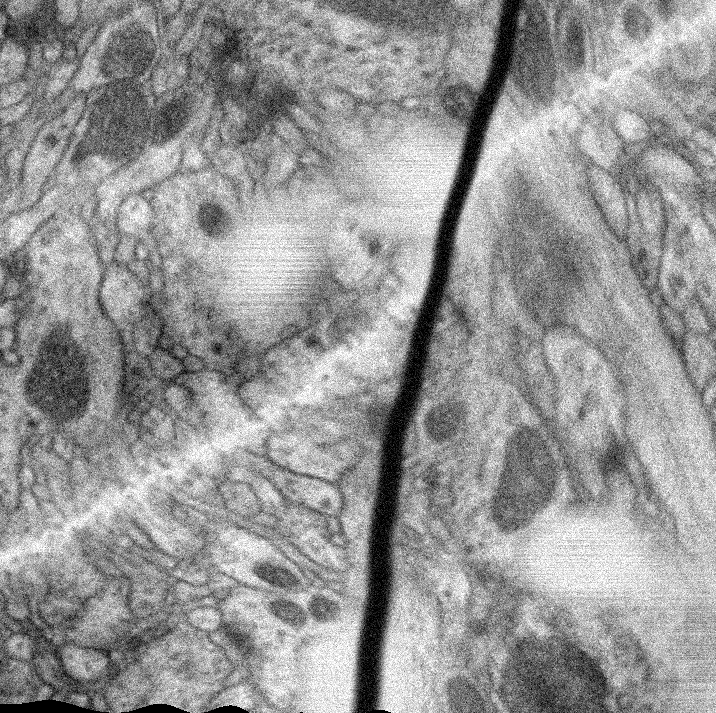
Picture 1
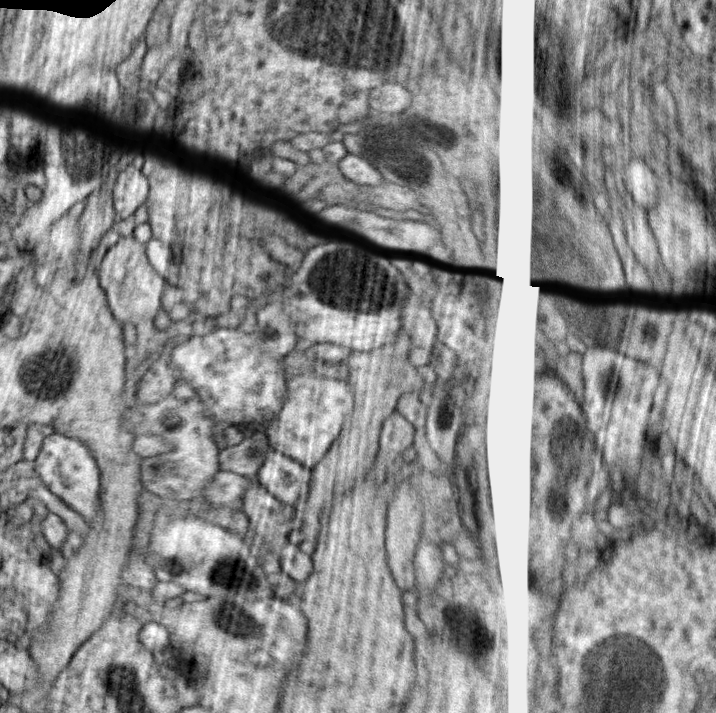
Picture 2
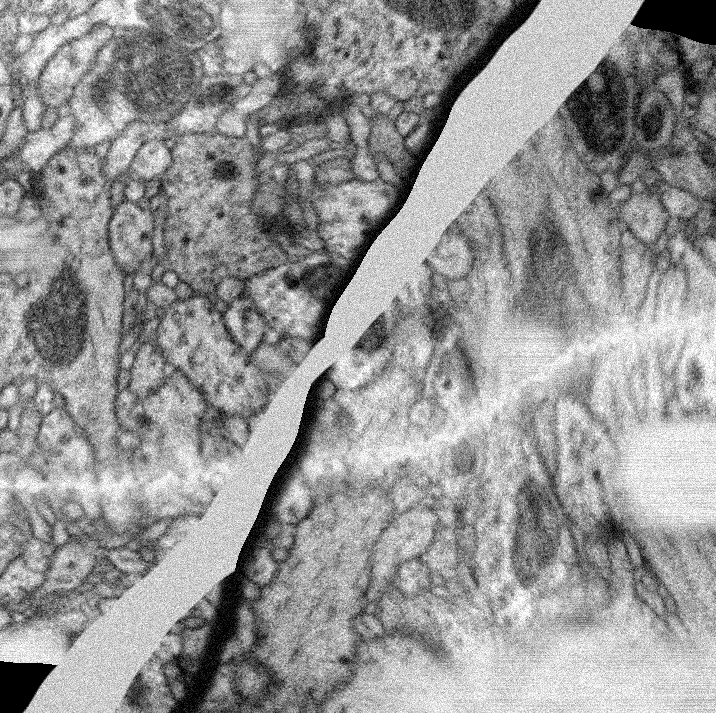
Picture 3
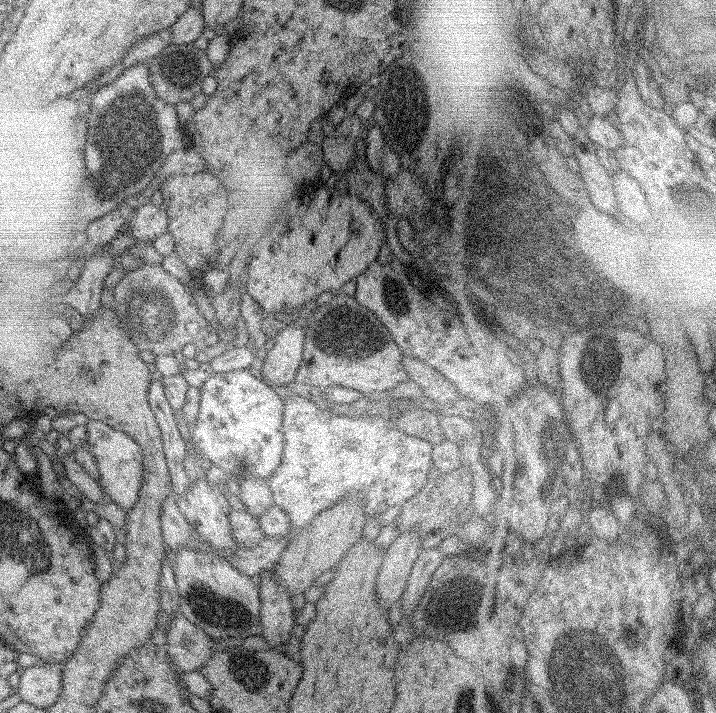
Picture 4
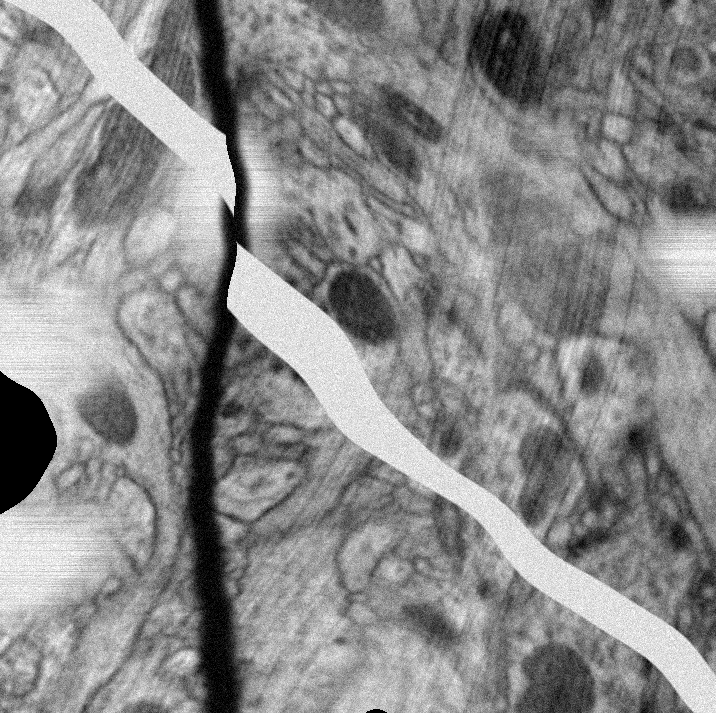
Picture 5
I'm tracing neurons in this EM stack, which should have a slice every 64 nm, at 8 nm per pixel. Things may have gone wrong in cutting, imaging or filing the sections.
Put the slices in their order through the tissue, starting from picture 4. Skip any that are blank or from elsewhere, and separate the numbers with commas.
4, 2, 5, 3, 1

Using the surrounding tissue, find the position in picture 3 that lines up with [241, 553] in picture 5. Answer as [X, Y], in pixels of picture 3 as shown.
[290, 529]

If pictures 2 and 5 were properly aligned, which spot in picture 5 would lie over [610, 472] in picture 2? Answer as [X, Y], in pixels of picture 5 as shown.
[590, 480]

